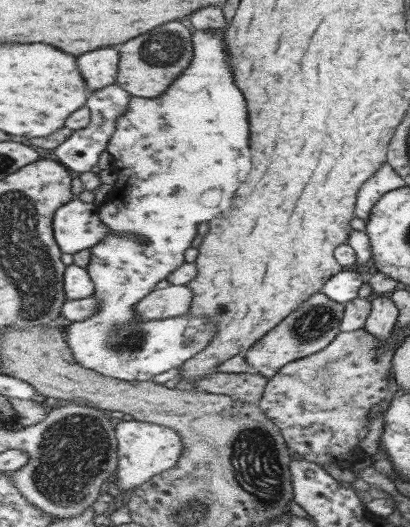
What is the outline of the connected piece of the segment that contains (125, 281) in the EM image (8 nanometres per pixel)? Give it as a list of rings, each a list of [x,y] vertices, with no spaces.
[[[226,30],[196,32],[196,52],[190,66],[169,90],[159,98],[146,99],[133,96],[128,113],[118,118],[116,131],[108,143],[111,169],[117,173],[114,191],[108,201],[99,206],[98,216],[110,228],[104,242],[93,246],[88,272],[95,282],[98,298],[102,300],[94,315],[68,326],[68,344],[78,362],[107,377],[128,382],[150,381],[167,370],[179,368],[206,346],[218,334],[216,323],[206,315],[192,315],[138,321],[136,304],[146,298],[162,280],[168,278],[186,262],[184,254],[192,248],[198,226],[214,220],[220,212],[230,208],[238,186],[248,180],[252,172],[250,150],[250,114],[244,92],[234,82],[230,52],[224,45]]]

